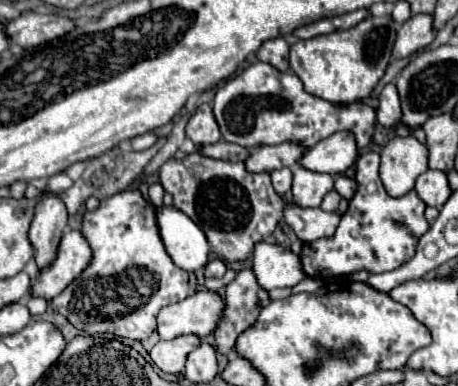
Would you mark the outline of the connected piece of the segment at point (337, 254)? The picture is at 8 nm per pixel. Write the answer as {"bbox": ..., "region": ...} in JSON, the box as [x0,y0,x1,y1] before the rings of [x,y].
{"bbox":[303,152,429,278],"region":[[[363,152],[357,160],[357,192],[349,202],[347,212],[341,216],[333,238],[317,240],[317,262],[303,262],[303,270],[313,278],[333,278],[367,270],[369,274],[389,272],[407,264],[415,256],[419,238],[429,230],[423,216],[425,204],[415,190],[401,198],[391,198],[379,180],[379,154]]]}

